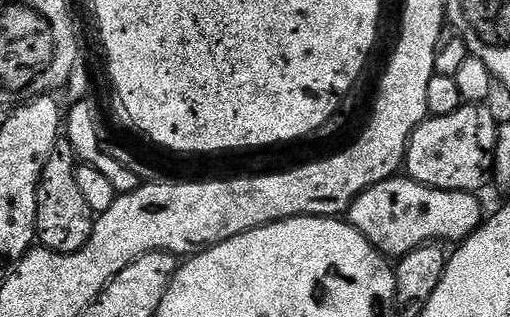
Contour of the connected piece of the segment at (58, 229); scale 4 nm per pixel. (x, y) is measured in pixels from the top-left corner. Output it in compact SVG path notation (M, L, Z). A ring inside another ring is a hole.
M66 138L53 146L53 154L49 154L49 162L45 162L45 170L39 179L37 190L37 240L42 247L57 254L73 254L89 242L89 234L93 234L97 216L89 210L85 197L77 187L77 170L81 161L75 155L73 146Z

